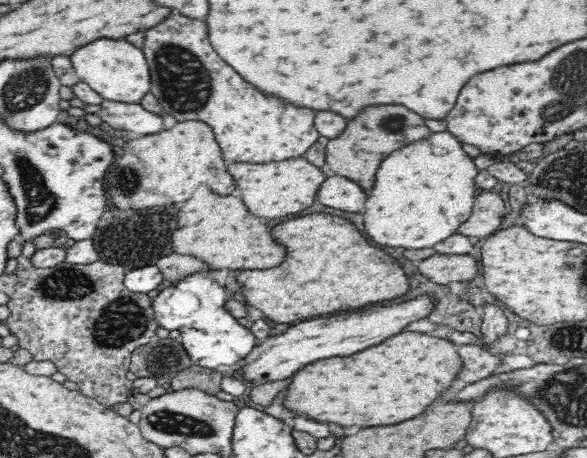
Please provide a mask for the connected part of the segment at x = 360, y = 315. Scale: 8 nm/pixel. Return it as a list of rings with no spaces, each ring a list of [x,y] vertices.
[[[417,297],[413,301],[391,305],[391,307],[371,306],[367,311],[347,313],[327,319],[311,319],[289,326],[284,332],[269,335],[263,338],[263,343],[256,347],[243,359],[243,366],[234,377],[257,384],[271,383],[272,381],[286,380],[303,369],[305,365],[335,357],[335,355],[353,355],[371,345],[377,345],[391,335],[403,331],[405,325],[427,318],[434,309],[434,299]]]

